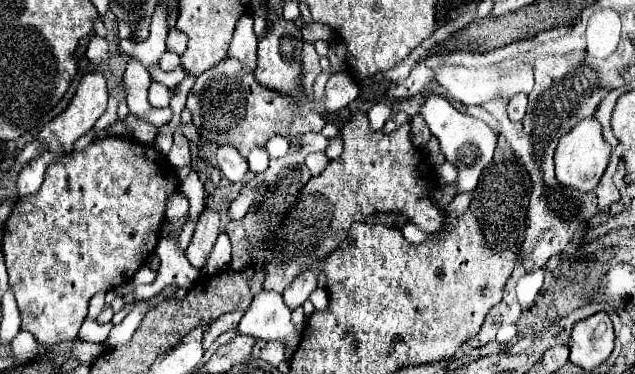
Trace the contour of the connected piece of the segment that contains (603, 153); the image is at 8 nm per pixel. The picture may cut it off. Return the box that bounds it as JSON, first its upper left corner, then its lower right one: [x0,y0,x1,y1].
[555,117,611,193]

